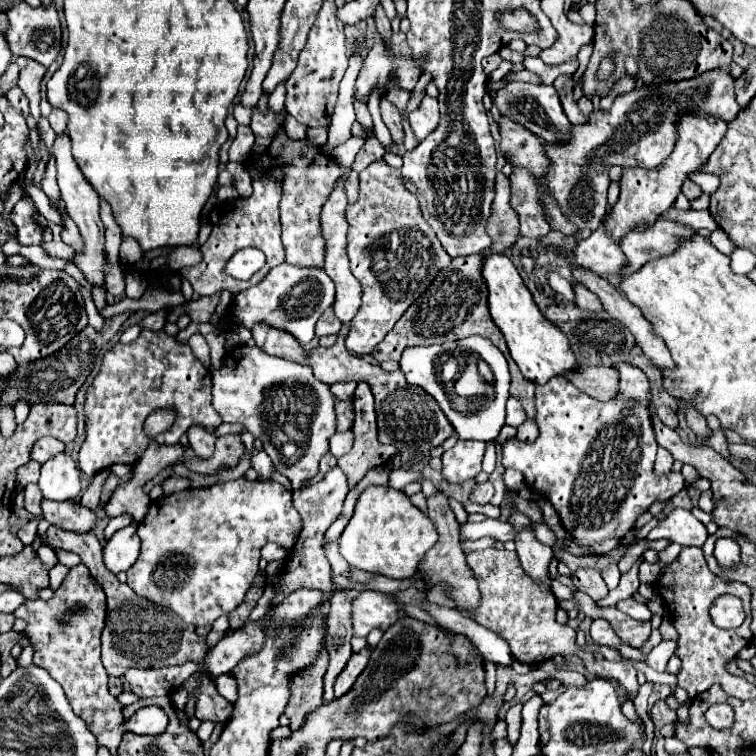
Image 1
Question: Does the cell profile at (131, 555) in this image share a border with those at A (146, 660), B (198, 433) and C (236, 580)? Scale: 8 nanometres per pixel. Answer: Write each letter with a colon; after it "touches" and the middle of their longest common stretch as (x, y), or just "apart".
A: touches (105, 564)
B: apart
C: touches (140, 547)

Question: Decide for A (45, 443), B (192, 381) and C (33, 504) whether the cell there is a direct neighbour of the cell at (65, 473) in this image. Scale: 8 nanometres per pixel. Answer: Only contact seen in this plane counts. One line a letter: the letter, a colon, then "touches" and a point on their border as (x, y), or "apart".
A: touches (54, 455)
B: touches (78, 467)
C: touches (40, 489)

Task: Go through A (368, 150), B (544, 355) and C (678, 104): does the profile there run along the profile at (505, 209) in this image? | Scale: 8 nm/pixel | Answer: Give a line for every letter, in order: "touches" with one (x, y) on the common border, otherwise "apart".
A: apart
B: touches (496, 251)
C: touches (513, 207)

